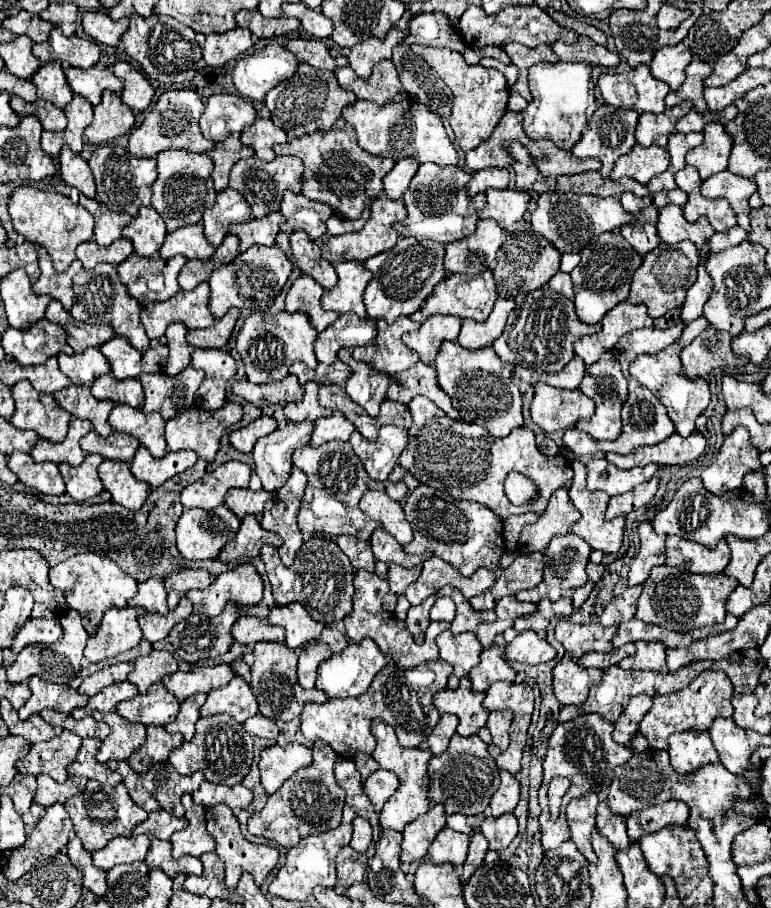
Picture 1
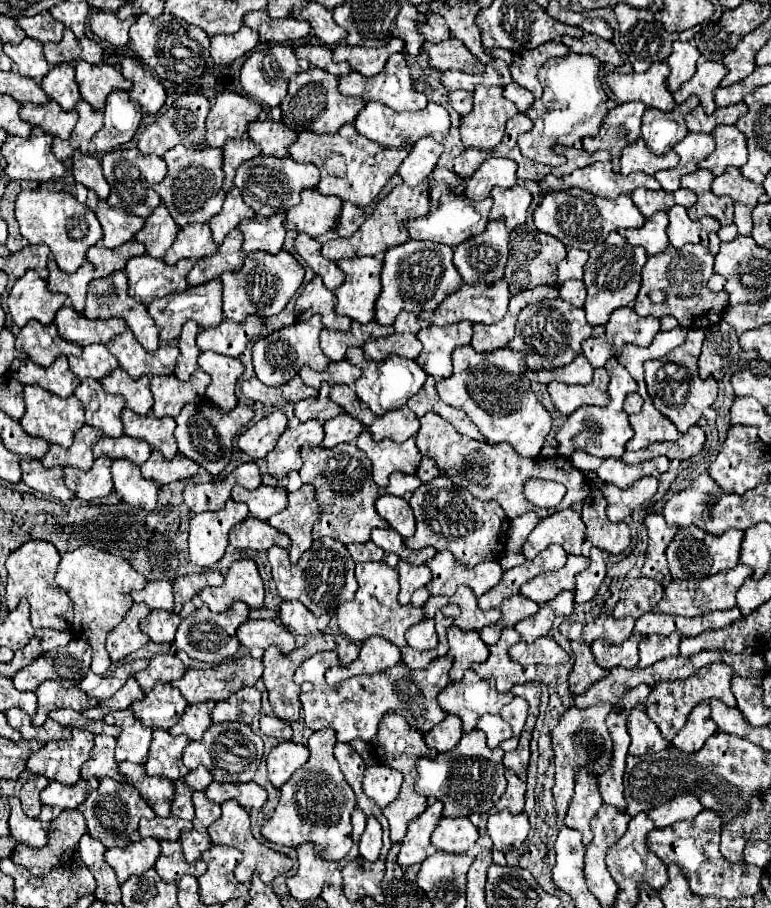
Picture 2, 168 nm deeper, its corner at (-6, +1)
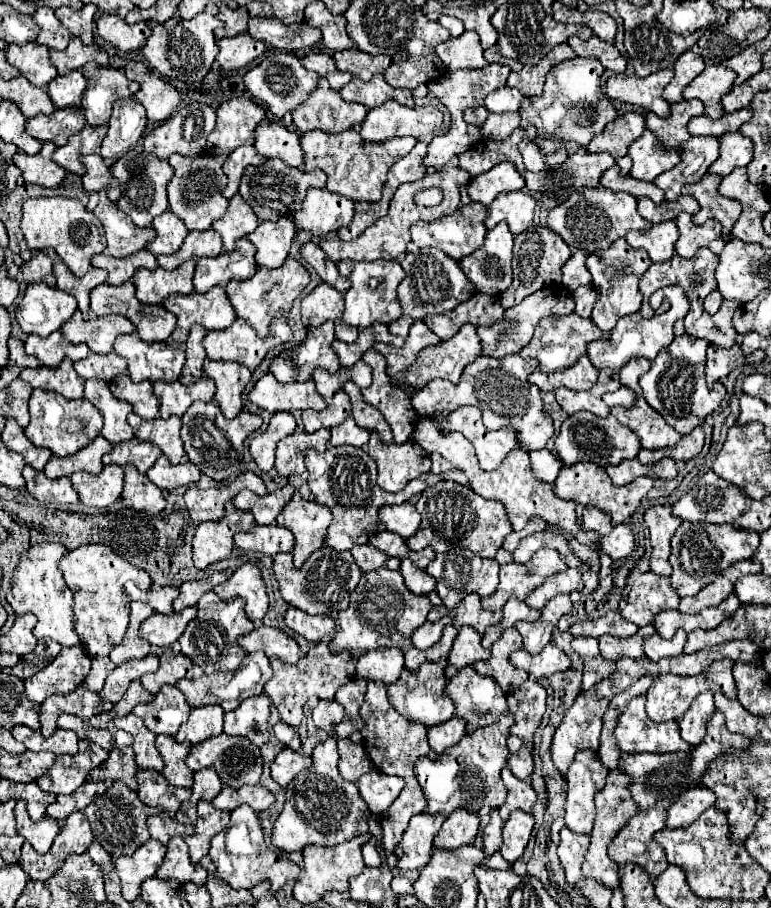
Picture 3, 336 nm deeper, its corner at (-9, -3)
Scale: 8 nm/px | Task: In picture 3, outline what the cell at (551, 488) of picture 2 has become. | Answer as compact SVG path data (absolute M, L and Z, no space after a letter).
M576 463L572 467L562 467L562 471L560 471L560 475L558 475L554 485L556 485L554 493L560 499L576 501L580 505L594 505L594 507L602 509L604 513L608 513L614 525L620 525L636 511L636 507L640 505L642 497L652 489L654 479L652 477L638 477L630 485L618 487L618 485L612 483L612 479L608 477L608 473L602 467L598 467L594 463Z

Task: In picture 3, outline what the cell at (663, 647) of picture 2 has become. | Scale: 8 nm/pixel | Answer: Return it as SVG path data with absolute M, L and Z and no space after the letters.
M678 629L672 639L662 639L658 633L654 633L652 637L646 637L644 653L650 661L660 661L662 657L680 655L684 643L686 643L686 631L684 629Z

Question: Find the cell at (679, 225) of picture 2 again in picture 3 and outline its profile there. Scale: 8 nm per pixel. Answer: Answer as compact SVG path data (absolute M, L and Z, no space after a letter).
M680 213L676 217L676 225L680 231L680 237L676 241L676 253L680 257L694 257L698 249L706 247L712 239L720 237L720 229L722 225L718 225L718 221L708 219L704 225L694 225L688 213Z

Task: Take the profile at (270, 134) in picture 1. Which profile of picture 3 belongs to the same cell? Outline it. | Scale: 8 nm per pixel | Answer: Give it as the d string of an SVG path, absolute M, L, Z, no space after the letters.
M262 123L256 129L254 147L260 155L268 159L282 159L290 167L302 167L302 147L300 137L292 131L288 131L282 123Z

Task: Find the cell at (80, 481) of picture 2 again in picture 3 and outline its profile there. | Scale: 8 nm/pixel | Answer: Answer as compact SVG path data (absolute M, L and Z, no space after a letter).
M104 465L102 473L74 473L70 481L80 497L80 501L88 507L108 507L122 493L122 477L124 471L118 465Z

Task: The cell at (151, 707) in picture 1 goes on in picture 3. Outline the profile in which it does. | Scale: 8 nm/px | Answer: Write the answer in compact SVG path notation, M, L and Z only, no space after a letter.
M164 685L154 695L154 701L138 705L132 713L144 719L146 727L152 733L174 735L178 733L180 725L188 719L190 705L186 703L182 691L178 691L174 685Z

